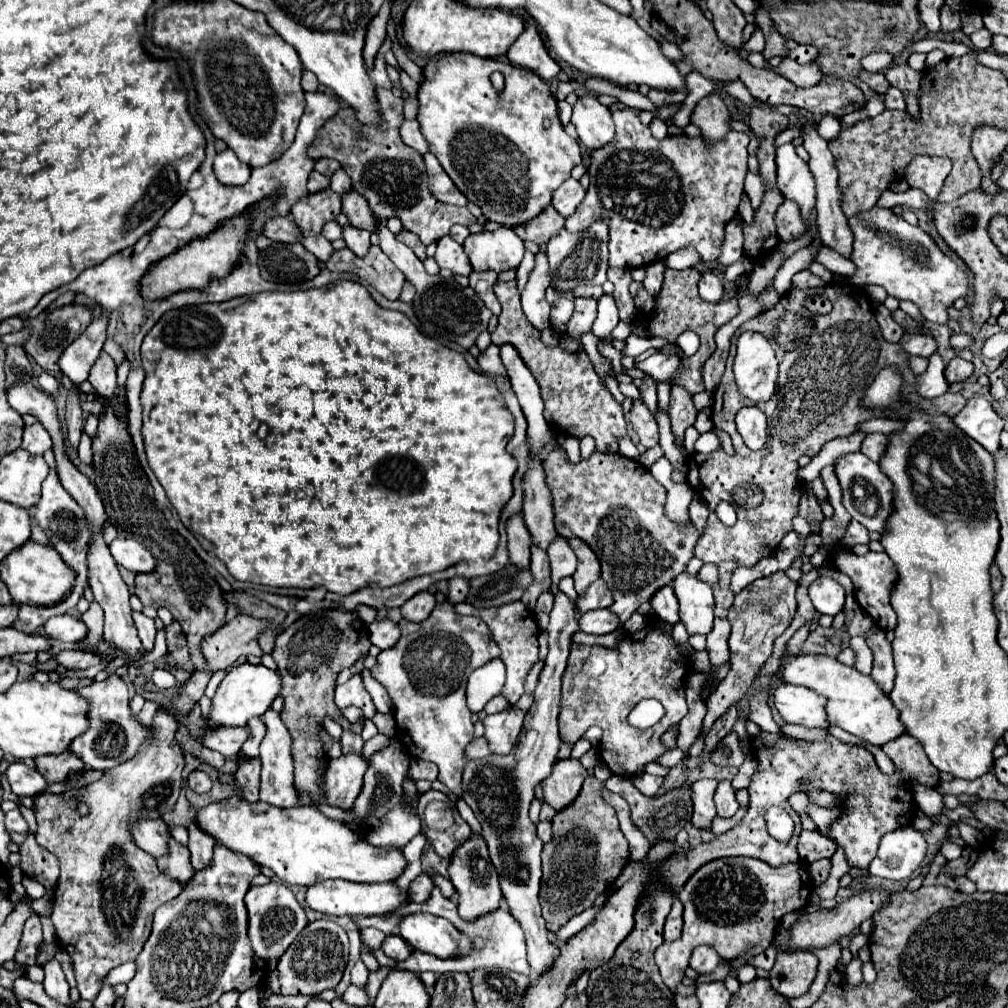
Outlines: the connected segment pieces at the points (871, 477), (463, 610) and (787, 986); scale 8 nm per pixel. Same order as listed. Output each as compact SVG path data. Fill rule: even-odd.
M863 452L845 454L835 462L835 474L843 488L843 504L853 520L861 522L869 532L883 532L887 530L887 520L893 514L893 482L883 474L877 462L869 460ZM857 480L865 480L875 488L875 494L879 496L879 510L875 516L865 516L859 512L855 498L853 498L853 484Z
M461 602L455 606L455 610L461 616L473 616L473 614L477 616L479 614L483 618L483 622L489 626L491 634L495 636L495 640L501 646L503 664L507 670L507 680L505 680L505 686L501 690L501 696L505 696L505 700L509 704L515 704L523 694L523 682L525 682L527 672L539 660L539 644L537 644L539 628L537 628L533 612L527 610L527 606L523 602L511 602L511 604L497 606L497 608L471 608L471 604Z
M807 950L779 952L775 966L769 972L769 982L775 992L787 998L797 998L809 990L817 976L817 966L819 960Z

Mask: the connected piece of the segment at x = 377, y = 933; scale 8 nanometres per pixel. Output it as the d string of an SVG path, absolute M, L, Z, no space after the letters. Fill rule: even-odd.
M361 928L361 942L367 944L371 949L376 950L381 947L386 935L376 928Z

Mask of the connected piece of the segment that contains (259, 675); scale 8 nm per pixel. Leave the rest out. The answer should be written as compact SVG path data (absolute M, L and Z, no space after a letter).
M247 662L241 666L233 666L223 678L223 682L217 686L215 696L211 698L207 728L245 726L247 720L263 716L263 712L269 710L271 702L279 696L279 690L281 690L281 676L277 670L269 670L265 666L251 666Z

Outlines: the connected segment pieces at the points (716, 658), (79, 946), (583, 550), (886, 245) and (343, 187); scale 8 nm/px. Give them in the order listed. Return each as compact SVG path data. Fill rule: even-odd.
M715 618L715 626L713 626L711 634L707 634L707 654L709 654L709 662L713 668L719 668L729 662L727 634L729 634L727 620Z
M235 616L219 630L203 636L201 654L207 668L193 670L177 696L169 704L157 708L153 722L149 724L151 734L131 760L105 770L103 776L87 788L65 794L45 792L35 798L35 818L39 824L35 838L39 846L59 858L61 866L51 920L55 924L57 940L73 960L77 990L83 1000L93 1002L109 970L137 958L151 934L155 908L179 896L183 888L177 880L159 872L151 854L131 844L127 824L137 816L161 818L165 806L175 806L183 780L183 750L177 742L181 718L191 714L197 700L203 696L209 678L217 670L233 666L235 658L241 656L263 656L257 644L261 630L263 620ZM79 802L89 806L87 816L79 816Z
M571 538L567 542L569 542L571 550L575 552L575 556L579 560L579 564L577 564L577 568L573 574L573 580L578 596L582 596L587 586L599 578L599 572L601 572L599 560L597 560L595 552L591 548L587 548L587 544L583 544L583 540Z
M873 206L867 212L859 212L859 214L851 216L849 218L849 228L853 230L853 236L855 236L853 264L857 266L857 270L853 274L853 284L857 284L857 286L871 286L871 284L883 286L889 296L893 296L897 300L911 300L913 304L917 304L917 308L921 310L923 318L929 320L929 322L937 322L937 324L945 324L949 320L947 308L957 298L967 296L969 284L967 284L965 270L959 268L949 256L945 256L937 248L937 244L931 240L929 234L925 234L919 226L907 224L893 210L881 208L881 206Z
M343 168L333 172L333 176L331 176L331 190L337 192L337 194L343 194L343 192L351 190L351 178L347 176L347 172Z

